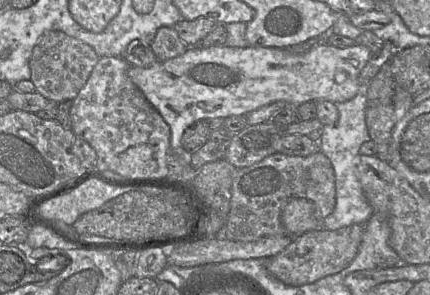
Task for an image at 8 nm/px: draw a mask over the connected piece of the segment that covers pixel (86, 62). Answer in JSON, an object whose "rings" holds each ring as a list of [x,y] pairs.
{"rings":[[[52,30],[44,33],[32,50],[29,60],[30,80],[36,92],[55,103],[73,100],[85,85],[99,58],[90,45],[62,31]]]}

